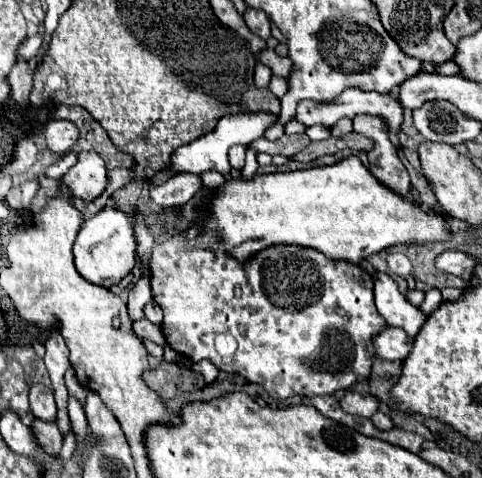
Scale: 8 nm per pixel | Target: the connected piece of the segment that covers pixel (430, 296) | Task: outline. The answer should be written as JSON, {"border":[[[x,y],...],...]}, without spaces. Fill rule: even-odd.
{"border":[[[430,289],[428,293],[426,293],[426,299],[424,299],[424,303],[420,305],[420,309],[426,313],[426,315],[430,315],[438,305],[442,303],[442,297],[440,297],[440,289]]]}

